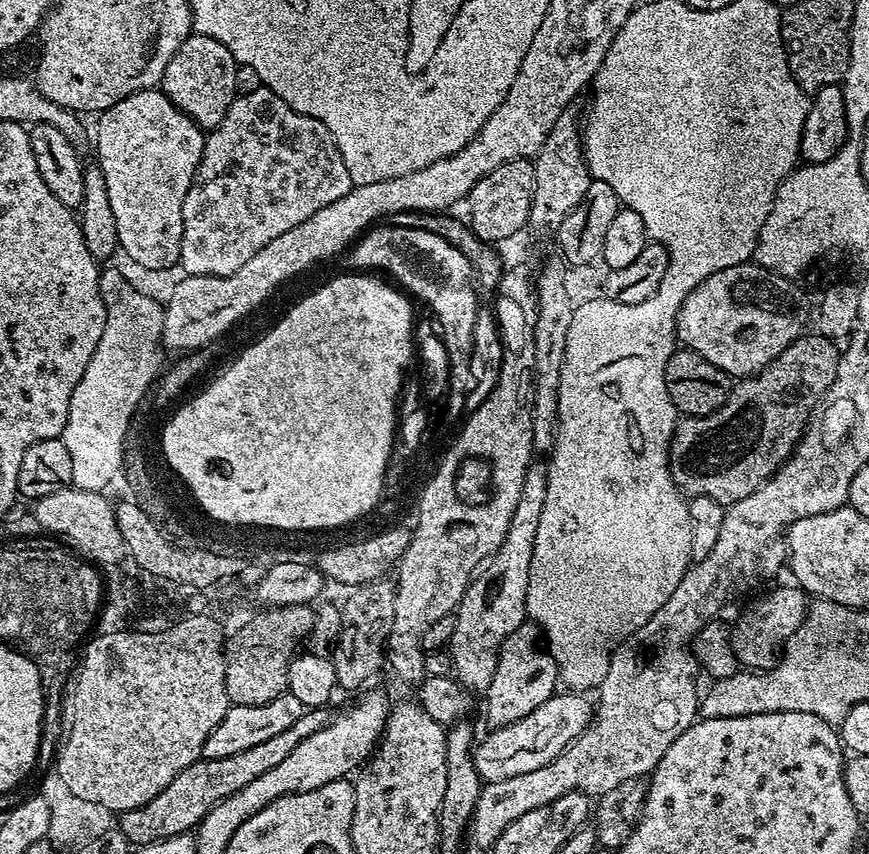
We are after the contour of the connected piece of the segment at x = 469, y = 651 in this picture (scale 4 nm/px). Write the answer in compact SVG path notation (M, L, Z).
M533 462L526 470L526 482L522 482L522 498L518 498L518 506L514 510L514 518L510 518L510 530L506 530L506 538L502 546L489 556L486 563L477 571L468 583L466 594L462 594L462 602L456 607L454 634L450 641L450 655L454 679L469 693L483 694L490 686L490 678L494 678L494 670L498 666L500 647L518 626L526 623L526 586L530 582L530 558L534 558L534 538L538 535L538 522L542 519L542 502L546 502L546 482L548 470L543 463Z

